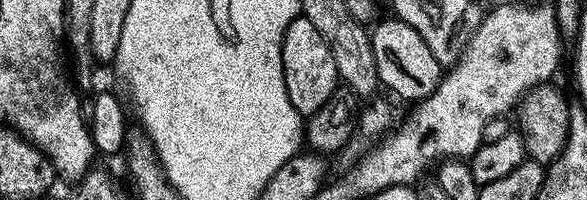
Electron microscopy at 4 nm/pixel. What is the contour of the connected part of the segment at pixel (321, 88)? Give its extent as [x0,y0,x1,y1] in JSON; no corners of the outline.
[283,17,340,117]

